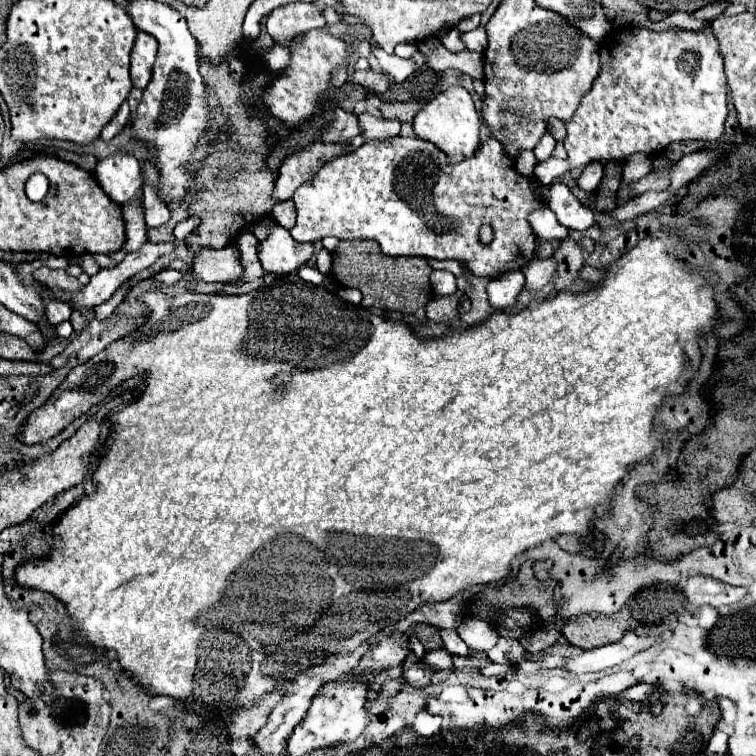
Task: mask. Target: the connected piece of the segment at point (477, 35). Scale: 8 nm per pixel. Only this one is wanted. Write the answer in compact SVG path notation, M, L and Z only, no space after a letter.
M482 27L474 29L474 31L468 31L468 33L460 33L460 39L462 43L466 45L466 49L470 51L484 51L486 49L486 33Z

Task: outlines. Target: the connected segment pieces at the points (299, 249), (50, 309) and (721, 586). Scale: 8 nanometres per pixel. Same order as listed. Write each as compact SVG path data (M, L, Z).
M274 227L266 241L258 245L258 257L266 273L288 275L308 263L312 257L312 243L298 243L284 227Z
M44 295L44 305L46 305L46 315L48 315L48 321L50 321L50 323L58 325L58 323L70 319L70 313L72 313L70 305L60 303L60 301L56 301L56 299L50 297L50 295Z
M694 575L684 583L684 593L688 593L688 601L694 605L720 607L740 601L746 595L746 589L726 585L714 577Z

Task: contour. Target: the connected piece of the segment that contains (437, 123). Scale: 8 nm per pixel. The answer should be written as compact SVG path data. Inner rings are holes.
M452 85L438 97L434 97L416 117L414 117L414 133L420 139L426 139L434 143L438 149L450 155L450 161L462 161L466 157L472 157L480 145L480 107L476 105L474 97L462 87L462 85Z

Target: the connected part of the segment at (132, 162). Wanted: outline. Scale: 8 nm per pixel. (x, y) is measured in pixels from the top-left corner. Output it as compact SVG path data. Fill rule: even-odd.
M116 153L98 161L94 177L118 205L134 199L142 189L140 161L132 153Z

